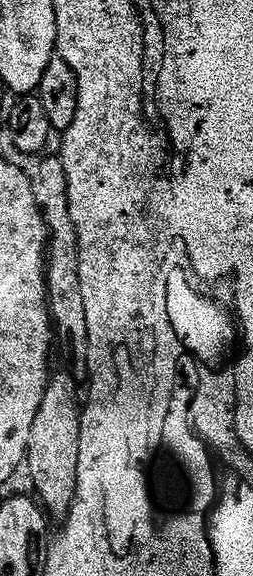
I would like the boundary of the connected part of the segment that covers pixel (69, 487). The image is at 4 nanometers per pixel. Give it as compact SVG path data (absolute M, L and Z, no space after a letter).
M54 373L45 386L43 404L39 404L39 412L35 416L35 424L31 428L31 440L27 455L29 478L37 489L36 497L40 505L57 520L64 519L77 491L79 476L79 440L81 439L82 407L77 407L79 393L72 373Z

